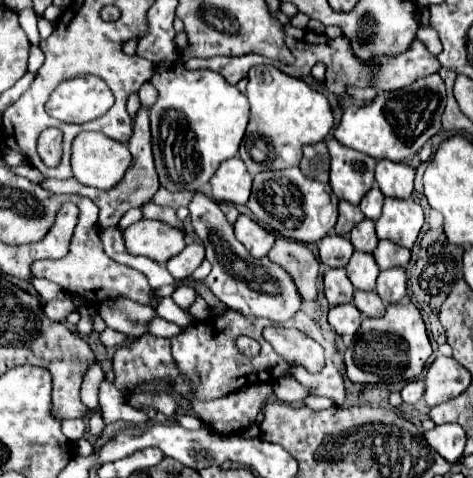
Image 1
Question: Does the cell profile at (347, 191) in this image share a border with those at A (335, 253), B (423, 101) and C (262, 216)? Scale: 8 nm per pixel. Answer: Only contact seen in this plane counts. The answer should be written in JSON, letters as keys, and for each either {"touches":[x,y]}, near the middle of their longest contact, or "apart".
{"A":"apart","B":{"touches":[355,149]},"C":{"touches":[333,191]}}

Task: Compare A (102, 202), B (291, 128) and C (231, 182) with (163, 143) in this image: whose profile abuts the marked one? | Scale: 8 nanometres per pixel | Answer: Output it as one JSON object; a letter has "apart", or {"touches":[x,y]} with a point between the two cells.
{"A":{"touches":[151,149]},"B":{"touches":[249,111]},"C":{"touches":[218,167]}}

